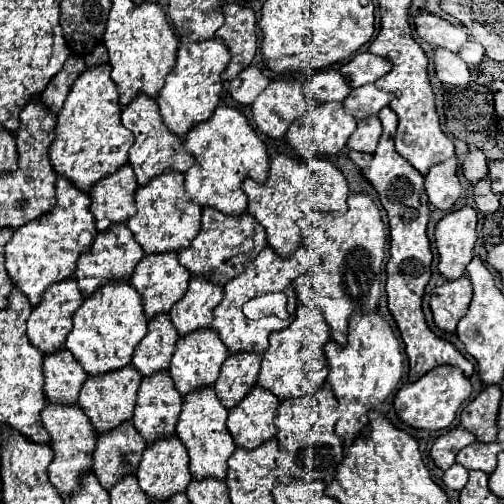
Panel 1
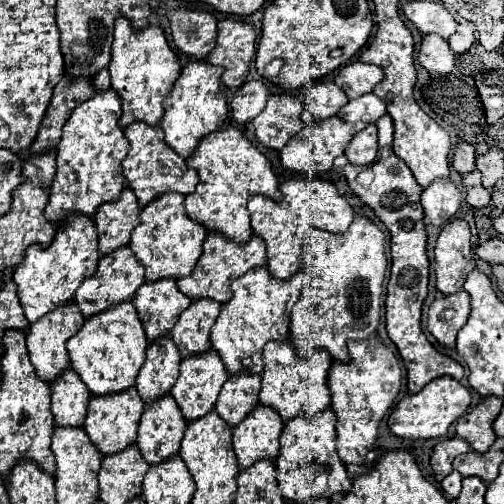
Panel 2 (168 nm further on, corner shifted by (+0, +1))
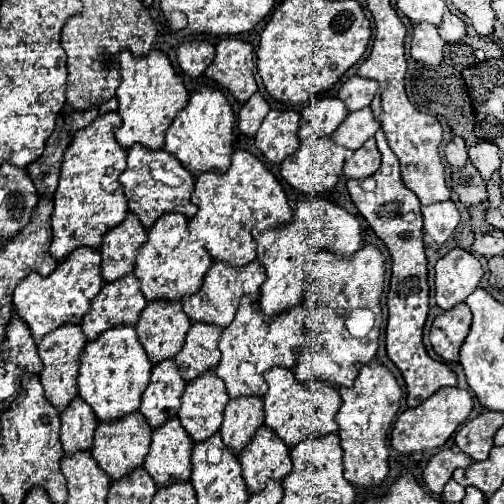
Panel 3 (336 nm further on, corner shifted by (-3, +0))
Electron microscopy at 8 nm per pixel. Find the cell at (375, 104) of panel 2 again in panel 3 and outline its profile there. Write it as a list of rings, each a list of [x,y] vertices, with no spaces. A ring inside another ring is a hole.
[[[363,107],[355,113],[349,113],[345,117],[345,121],[337,127],[337,131],[331,135],[335,139],[335,143],[355,151],[359,149],[369,137],[375,135],[375,131],[379,129],[379,121],[373,117],[371,107]]]

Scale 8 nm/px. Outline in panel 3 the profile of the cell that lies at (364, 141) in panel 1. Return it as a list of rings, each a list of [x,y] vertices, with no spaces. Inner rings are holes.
[[[371,137],[363,143],[363,147],[353,151],[351,159],[345,161],[343,175],[349,179],[365,179],[373,175],[379,169],[379,165],[381,165],[381,153],[375,145],[375,139]]]

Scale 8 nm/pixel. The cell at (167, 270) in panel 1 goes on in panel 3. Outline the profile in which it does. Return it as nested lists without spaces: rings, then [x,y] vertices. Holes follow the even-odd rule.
[[[149,301],[137,321],[137,335],[151,363],[175,357],[185,341],[185,331],[189,325],[191,319],[185,315],[179,301]]]

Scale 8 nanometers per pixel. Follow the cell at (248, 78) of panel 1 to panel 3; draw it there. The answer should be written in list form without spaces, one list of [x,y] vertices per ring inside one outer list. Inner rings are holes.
[[[253,93],[249,101],[239,111],[239,129],[245,135],[255,135],[261,121],[269,113],[269,103],[263,99],[261,93]]]

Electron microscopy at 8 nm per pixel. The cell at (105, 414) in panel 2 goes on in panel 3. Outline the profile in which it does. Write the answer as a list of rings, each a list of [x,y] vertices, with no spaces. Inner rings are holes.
[[[133,411],[121,419],[99,423],[95,429],[91,453],[93,453],[95,461],[107,471],[107,475],[111,479],[119,479],[119,477],[127,475],[127,471],[143,465],[143,459],[149,451],[149,443],[151,443],[151,427],[139,411]]]

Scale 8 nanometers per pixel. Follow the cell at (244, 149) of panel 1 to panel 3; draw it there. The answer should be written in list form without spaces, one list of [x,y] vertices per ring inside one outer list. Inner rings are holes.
[[[235,149],[231,155],[231,167],[223,173],[207,171],[195,177],[195,191],[191,201],[199,207],[189,219],[191,239],[203,243],[213,259],[221,259],[229,265],[247,265],[255,253],[255,239],[251,229],[263,223],[263,229],[277,227],[291,219],[293,211],[287,203],[285,191],[275,175],[249,151]]]

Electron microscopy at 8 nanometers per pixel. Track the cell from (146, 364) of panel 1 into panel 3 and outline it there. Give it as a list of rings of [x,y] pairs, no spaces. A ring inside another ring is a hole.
[[[165,359],[153,365],[151,379],[141,397],[139,407],[139,411],[145,415],[145,419],[153,429],[177,415],[183,389],[185,381],[173,359]]]

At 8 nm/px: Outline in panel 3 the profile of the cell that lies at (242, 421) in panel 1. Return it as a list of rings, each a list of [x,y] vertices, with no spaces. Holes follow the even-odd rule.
[[[261,425],[255,431],[251,441],[241,451],[239,461],[249,493],[261,491],[267,479],[281,481],[291,471],[289,447],[267,425]]]

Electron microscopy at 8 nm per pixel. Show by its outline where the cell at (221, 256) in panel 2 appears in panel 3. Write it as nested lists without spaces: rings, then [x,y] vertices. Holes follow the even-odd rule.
[[[259,259],[251,261],[245,267],[235,267],[229,263],[215,261],[211,269],[207,271],[201,289],[181,299],[183,311],[191,317],[191,321],[205,321],[205,323],[213,323],[219,327],[227,327],[233,321],[233,315],[237,313],[237,307],[243,295],[253,295],[253,299],[259,299],[259,287],[263,281],[265,281],[265,271]]]

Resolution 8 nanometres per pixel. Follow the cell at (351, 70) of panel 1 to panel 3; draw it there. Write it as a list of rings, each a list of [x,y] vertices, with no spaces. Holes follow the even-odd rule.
[[[359,75],[349,77],[337,91],[337,97],[345,101],[349,111],[357,111],[361,107],[367,107],[379,89],[379,83],[375,79],[365,79]]]

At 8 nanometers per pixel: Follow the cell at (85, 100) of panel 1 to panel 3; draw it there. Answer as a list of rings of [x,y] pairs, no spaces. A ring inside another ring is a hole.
[[[103,113],[91,125],[75,133],[63,155],[59,187],[55,191],[55,209],[51,215],[51,255],[57,261],[77,247],[99,247],[107,227],[121,223],[127,215],[127,199],[119,183],[119,175],[127,167],[127,151],[115,139],[115,131],[119,127],[119,113]]]

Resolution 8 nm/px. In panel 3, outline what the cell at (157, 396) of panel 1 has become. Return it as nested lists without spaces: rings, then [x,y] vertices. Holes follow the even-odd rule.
[[[171,417],[161,427],[153,429],[143,469],[153,477],[157,487],[173,481],[187,481],[191,475],[191,447],[191,437],[183,431],[179,419]]]

